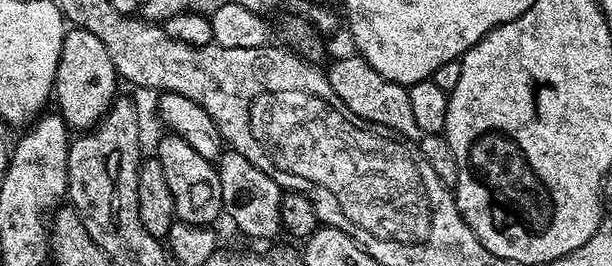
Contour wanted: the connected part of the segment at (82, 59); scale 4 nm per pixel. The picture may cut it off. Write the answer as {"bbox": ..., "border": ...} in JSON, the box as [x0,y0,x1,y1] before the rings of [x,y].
{"bbox":[54,27,118,129],"border":[[[81,27],[65,30],[62,41],[62,53],[56,70],[56,86],[54,103],[57,103],[58,114],[72,129],[91,129],[100,122],[108,112],[109,105],[117,98],[116,83],[118,76],[114,69],[114,61],[110,61],[110,53],[106,53],[106,45]]]}

